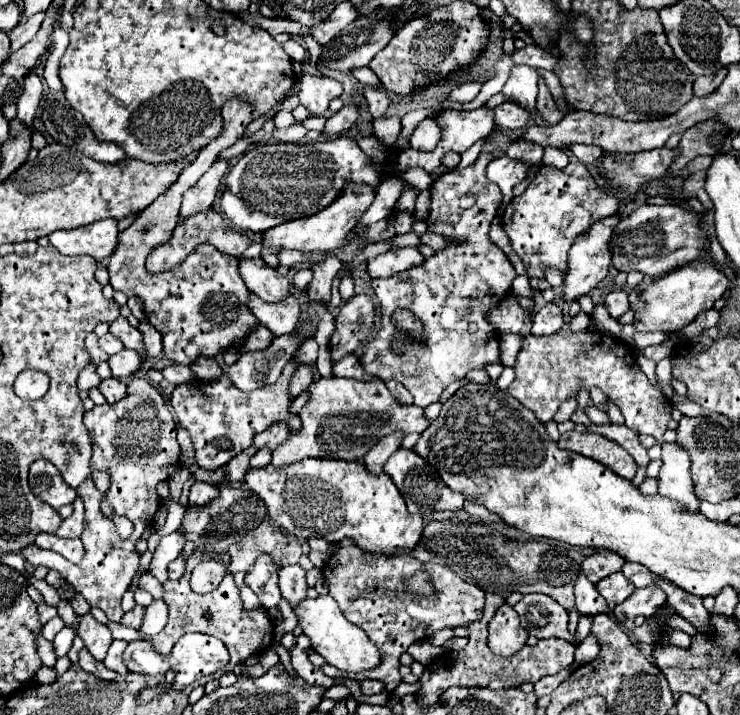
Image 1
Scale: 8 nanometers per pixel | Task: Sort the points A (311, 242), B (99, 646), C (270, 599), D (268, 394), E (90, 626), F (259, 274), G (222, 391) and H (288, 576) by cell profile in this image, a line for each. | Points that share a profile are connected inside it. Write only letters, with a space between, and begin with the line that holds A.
A
B E
C
D G
F
H

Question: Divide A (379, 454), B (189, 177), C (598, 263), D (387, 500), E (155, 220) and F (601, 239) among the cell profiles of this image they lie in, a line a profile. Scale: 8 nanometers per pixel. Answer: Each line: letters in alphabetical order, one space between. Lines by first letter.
A
B E
C F
D

